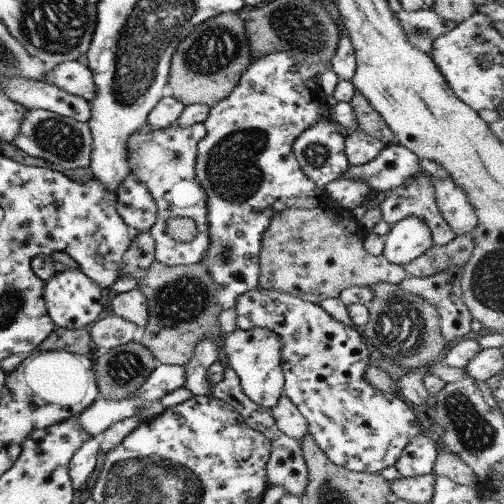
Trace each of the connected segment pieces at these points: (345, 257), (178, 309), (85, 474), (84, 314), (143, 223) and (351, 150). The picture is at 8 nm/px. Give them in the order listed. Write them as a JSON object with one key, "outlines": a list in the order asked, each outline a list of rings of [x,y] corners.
{"outlines":[[[[323,205],[312,209],[284,208],[276,212],[262,236],[259,287],[322,303],[353,287],[373,289],[379,282],[402,285],[408,277],[402,265],[366,252],[364,228],[344,208]]],[[[154,261],[148,276],[138,282],[138,289],[146,296],[148,306],[148,321],[140,344],[162,365],[185,366],[202,336],[222,341],[218,315],[223,310],[214,294],[212,276],[200,263],[168,267]]],[[[101,436],[91,437],[86,440],[80,448],[74,452],[72,460],[68,462],[68,474],[72,480],[72,486],[75,490],[80,490],[86,480],[90,478],[96,464],[98,464],[98,452],[100,452]]],[[[80,268],[57,272],[45,283],[43,300],[46,312],[53,324],[64,329],[80,329],[97,322],[98,316],[105,308],[105,297],[100,289]]],[[[131,173],[122,180],[116,191],[116,211],[130,231],[149,232],[157,220],[157,209],[146,184]]],[[[357,129],[344,138],[344,152],[352,166],[363,166],[375,160],[386,148],[374,136]]]]}

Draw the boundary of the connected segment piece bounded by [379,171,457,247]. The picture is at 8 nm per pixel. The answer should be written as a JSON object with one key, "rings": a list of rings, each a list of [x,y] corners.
{"rings":[[[424,171],[418,178],[412,178],[402,187],[388,192],[379,207],[382,221],[390,226],[408,216],[416,216],[430,228],[433,246],[443,247],[457,236],[442,217],[436,205],[432,182]]]}

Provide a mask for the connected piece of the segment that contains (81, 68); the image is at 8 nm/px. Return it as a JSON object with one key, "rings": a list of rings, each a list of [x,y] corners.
{"rings":[[[60,62],[56,66],[49,66],[48,74],[44,76],[46,83],[56,86],[78,98],[86,101],[96,96],[96,84],[92,80],[92,72],[80,62]]]}

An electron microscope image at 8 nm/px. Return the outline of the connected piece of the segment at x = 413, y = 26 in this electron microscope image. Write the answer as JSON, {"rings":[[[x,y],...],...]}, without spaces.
{"rings":[[[423,7],[416,12],[409,12],[402,8],[396,16],[408,36],[408,42],[428,55],[432,53],[432,42],[436,38],[441,38],[442,34],[458,26],[458,23],[452,20],[444,20],[431,7]]]}

